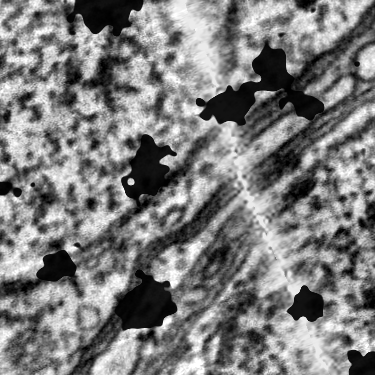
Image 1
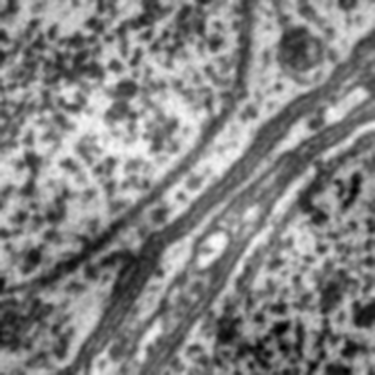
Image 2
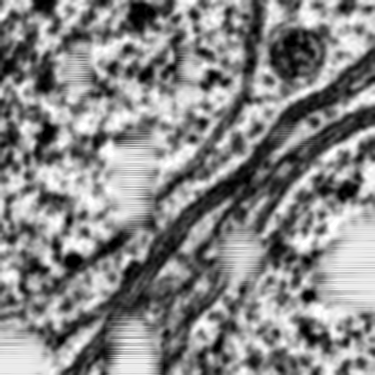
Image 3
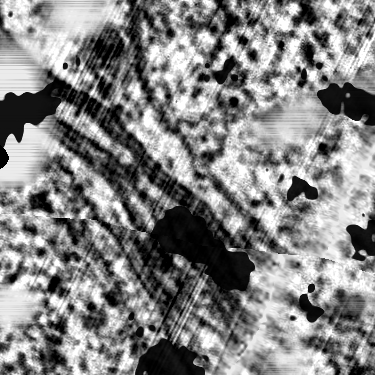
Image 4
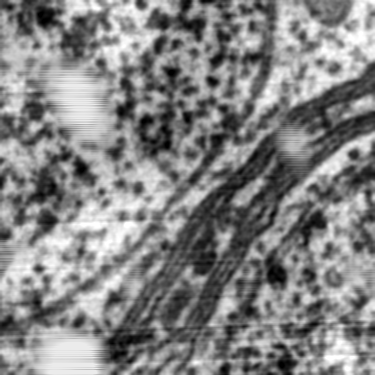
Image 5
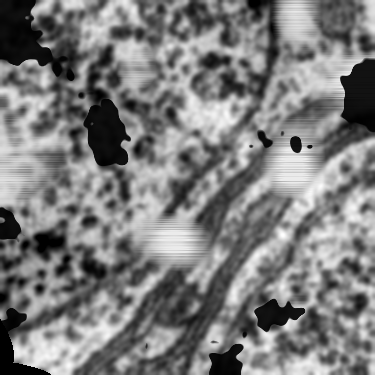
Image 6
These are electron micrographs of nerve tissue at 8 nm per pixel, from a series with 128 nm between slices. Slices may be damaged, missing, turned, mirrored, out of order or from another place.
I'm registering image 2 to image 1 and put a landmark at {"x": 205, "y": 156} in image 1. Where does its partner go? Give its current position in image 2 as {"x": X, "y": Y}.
{"x": 200, "y": 148}

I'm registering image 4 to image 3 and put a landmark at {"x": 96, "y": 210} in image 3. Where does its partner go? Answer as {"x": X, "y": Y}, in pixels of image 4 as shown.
{"x": 302, "y": 208}

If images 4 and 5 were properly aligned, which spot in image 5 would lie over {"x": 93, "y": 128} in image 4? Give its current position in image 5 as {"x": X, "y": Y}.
{"x": 304, "y": 130}

